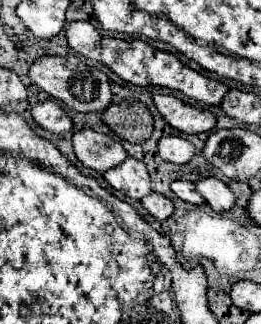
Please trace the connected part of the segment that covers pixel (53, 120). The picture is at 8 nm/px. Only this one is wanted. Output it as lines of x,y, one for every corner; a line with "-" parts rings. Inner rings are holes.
55,101
37,103
31,109
31,115
33,115
35,123
39,127
43,127
45,131
65,133
65,131
71,131
73,129
73,121
67,117
67,113
63,111
63,107
59,103
55,103

